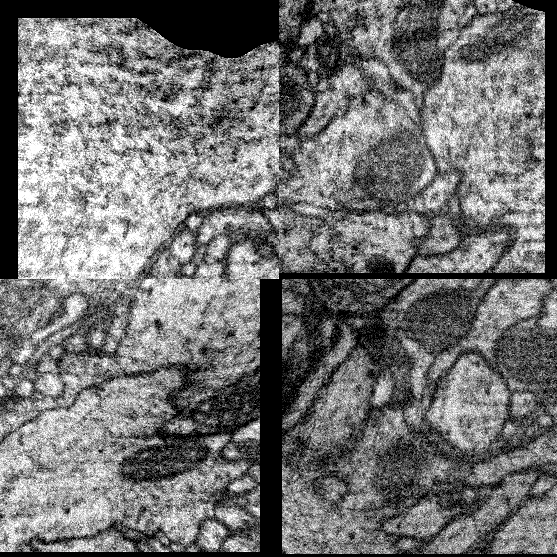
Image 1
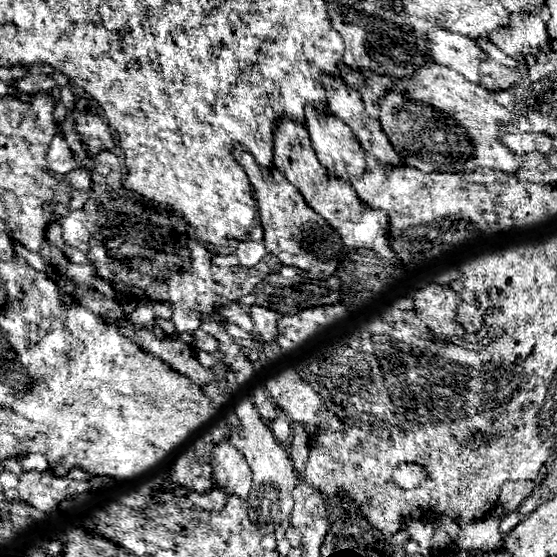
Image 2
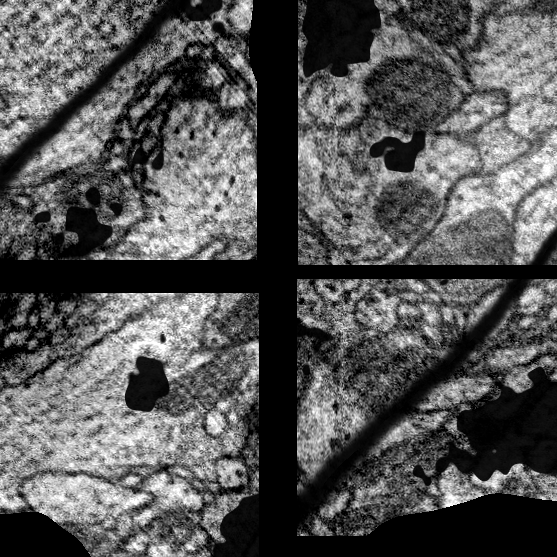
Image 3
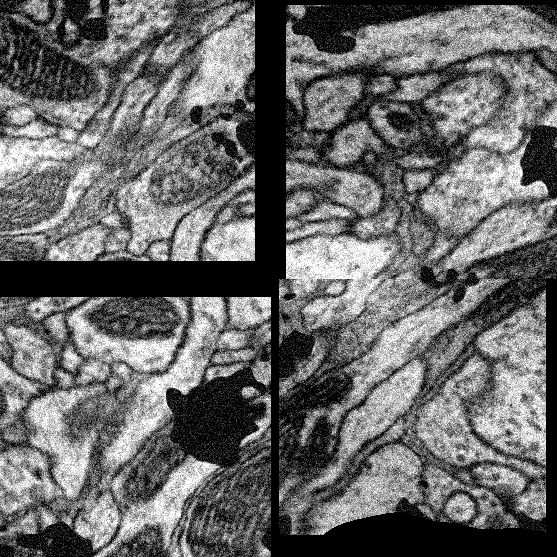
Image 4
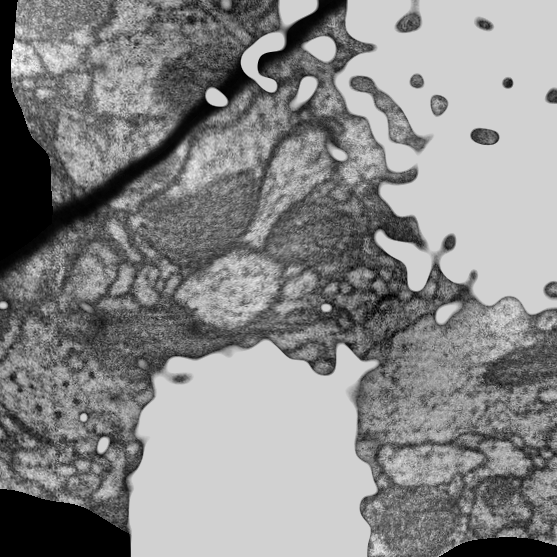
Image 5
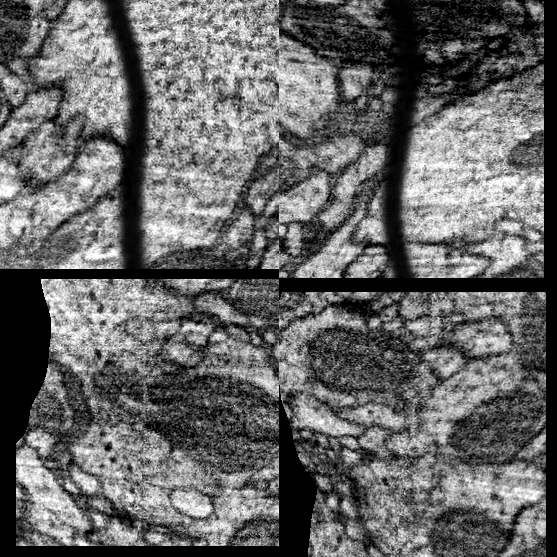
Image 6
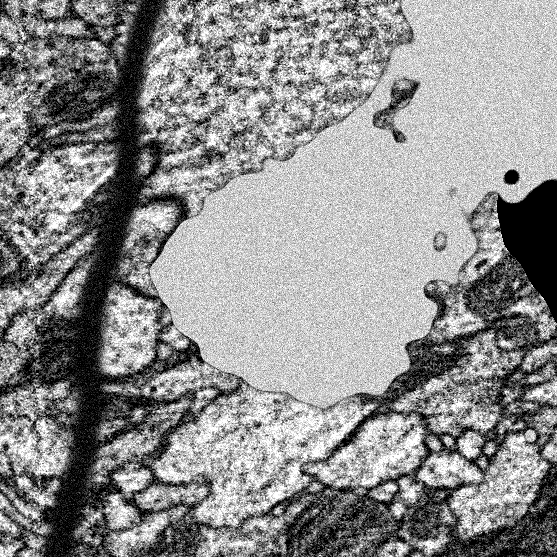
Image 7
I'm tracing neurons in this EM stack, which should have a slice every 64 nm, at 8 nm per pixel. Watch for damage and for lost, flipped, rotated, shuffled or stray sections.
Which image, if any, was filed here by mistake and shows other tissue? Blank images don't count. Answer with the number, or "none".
4

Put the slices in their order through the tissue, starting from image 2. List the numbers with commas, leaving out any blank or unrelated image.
2, 6, 3, 5, 1, 7

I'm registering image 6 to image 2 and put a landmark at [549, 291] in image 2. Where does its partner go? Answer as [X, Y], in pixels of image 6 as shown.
[87, 313]

